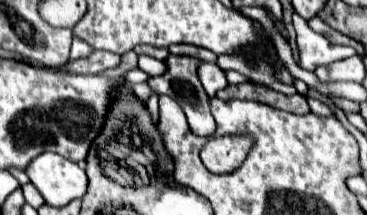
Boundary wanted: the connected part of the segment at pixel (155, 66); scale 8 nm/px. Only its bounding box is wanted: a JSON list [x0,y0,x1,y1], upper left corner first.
[138,56,166,76]

